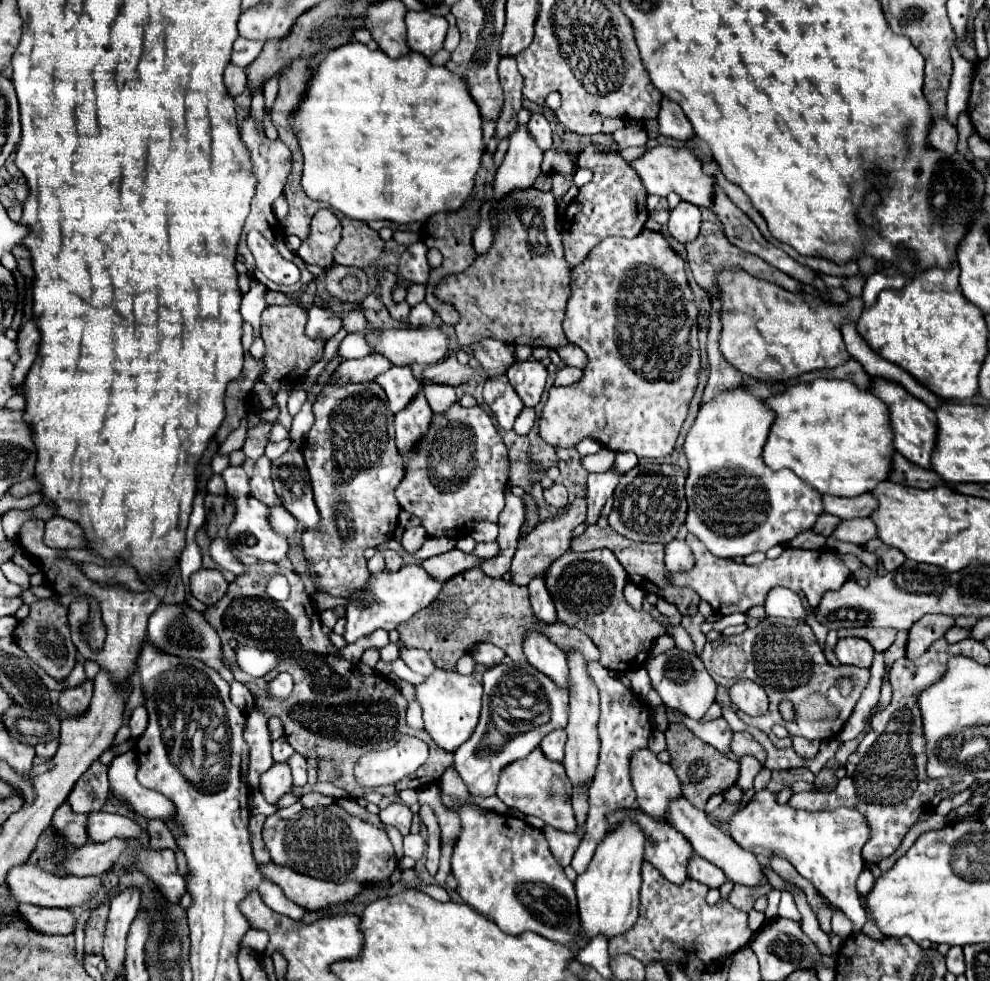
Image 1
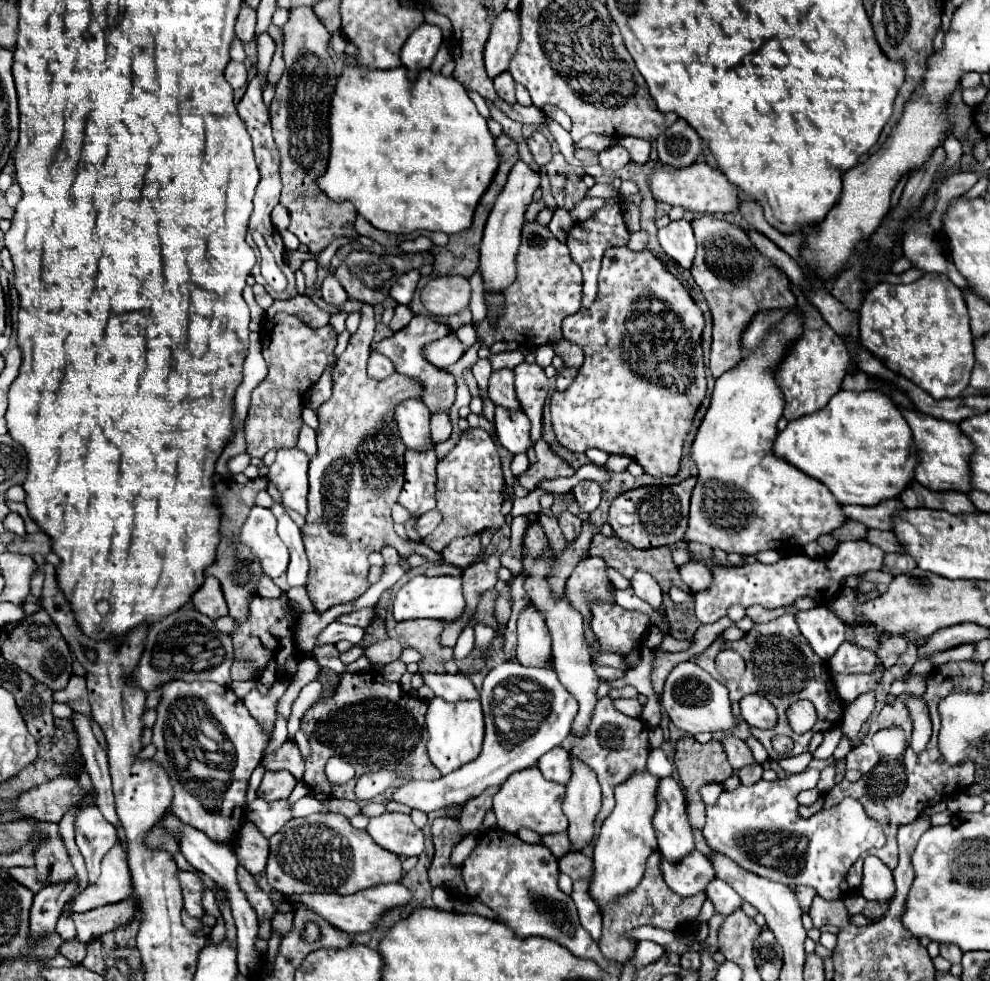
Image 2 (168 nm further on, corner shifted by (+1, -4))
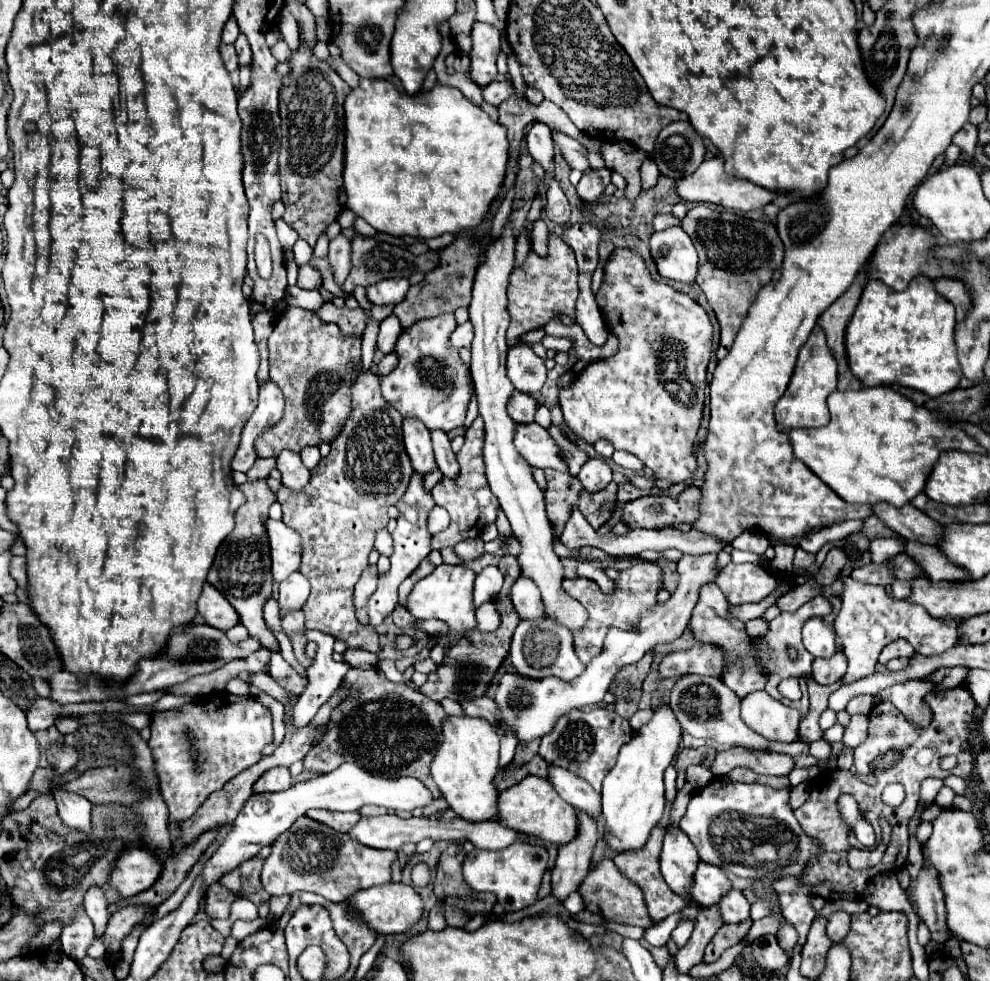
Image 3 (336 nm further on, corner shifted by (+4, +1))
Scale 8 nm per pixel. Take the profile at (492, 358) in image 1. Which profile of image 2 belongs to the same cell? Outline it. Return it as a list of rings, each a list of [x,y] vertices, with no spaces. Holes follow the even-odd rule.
[[[501,369],[493,371],[489,379],[489,397],[495,405],[509,409],[509,411],[521,411],[519,401],[515,399],[515,385],[513,385],[513,371]]]

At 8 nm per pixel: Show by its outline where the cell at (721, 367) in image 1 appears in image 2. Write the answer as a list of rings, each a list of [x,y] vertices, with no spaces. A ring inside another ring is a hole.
[[[703,215],[691,221],[697,239],[697,257],[691,267],[691,275],[703,291],[707,305],[713,313],[713,345],[709,369],[717,379],[743,359],[743,347],[739,343],[743,327],[751,319],[769,309],[787,309],[795,305],[795,295],[789,291],[789,279],[767,257],[763,257],[745,229],[739,225],[721,221],[713,215]]]

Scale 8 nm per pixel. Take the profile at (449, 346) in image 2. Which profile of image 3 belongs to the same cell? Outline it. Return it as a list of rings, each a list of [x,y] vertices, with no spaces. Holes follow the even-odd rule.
[[[466,322],[466,324],[462,324],[462,326],[456,326],[456,330],[452,332],[452,336],[450,336],[450,346],[452,346],[454,350],[470,348],[472,338],[474,338],[474,328],[472,328],[470,322]]]

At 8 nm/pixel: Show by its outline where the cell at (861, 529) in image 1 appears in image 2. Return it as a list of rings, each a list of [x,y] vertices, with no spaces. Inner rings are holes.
[[[871,529],[869,535],[867,535],[867,541],[869,541],[871,545],[881,547],[885,553],[905,553],[903,547],[899,547],[899,543],[895,543],[895,535],[889,533],[889,531]]]

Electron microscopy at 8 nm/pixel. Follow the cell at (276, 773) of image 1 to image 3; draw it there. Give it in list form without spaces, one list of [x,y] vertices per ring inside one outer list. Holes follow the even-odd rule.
[[[272,768],[256,780],[254,792],[280,792],[286,790],[288,786],[292,786],[288,768]]]

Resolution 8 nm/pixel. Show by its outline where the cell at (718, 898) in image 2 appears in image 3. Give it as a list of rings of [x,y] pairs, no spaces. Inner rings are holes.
[[[732,888],[728,894],[724,894],[724,898],[720,898],[720,902],[716,904],[720,910],[720,916],[724,922],[744,922],[746,918],[750,918],[750,904],[744,898],[744,894],[736,888]]]

